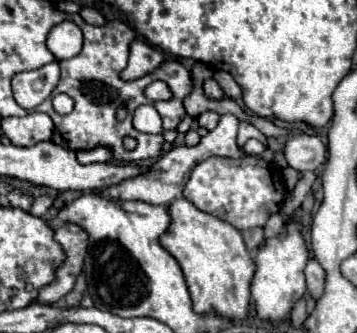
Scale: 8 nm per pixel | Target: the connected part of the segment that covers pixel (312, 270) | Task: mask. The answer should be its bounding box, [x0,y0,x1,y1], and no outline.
[304,260,326,300]

